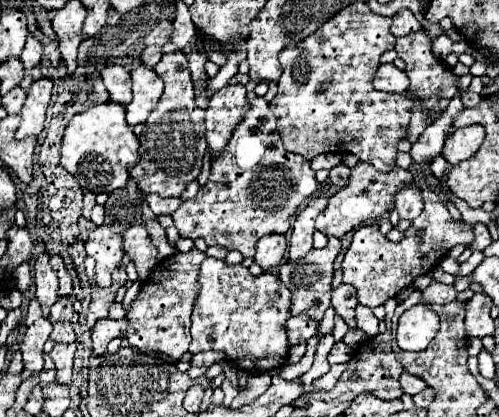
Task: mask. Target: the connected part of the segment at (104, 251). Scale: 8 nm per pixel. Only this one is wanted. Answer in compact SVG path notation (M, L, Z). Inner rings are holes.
M102 225L90 231L86 253L96 259L96 283L98 287L110 287L110 275L124 257L122 235L114 233L110 227Z

